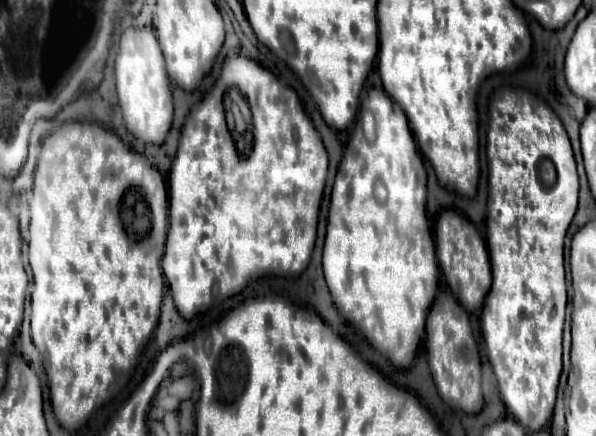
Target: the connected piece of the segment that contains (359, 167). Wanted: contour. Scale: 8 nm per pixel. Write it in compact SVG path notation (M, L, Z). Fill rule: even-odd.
M371 90L365 96L365 108L375 116L375 140L351 146L339 164L327 218L323 272L335 306L345 320L360 331L381 354L395 366L407 368L423 336L427 312L437 294L437 260L435 244L431 244L431 228L427 220L427 174L417 154L417 144L407 124L407 116L383 90ZM375 180L385 188L375 200Z

